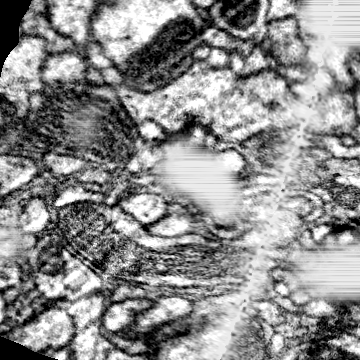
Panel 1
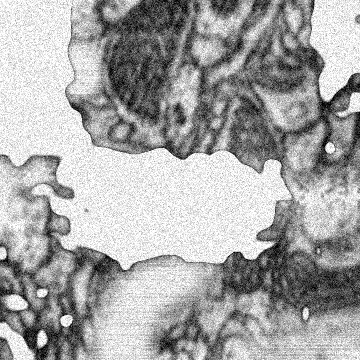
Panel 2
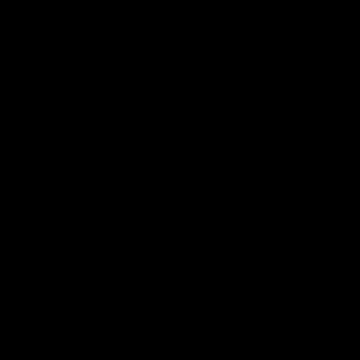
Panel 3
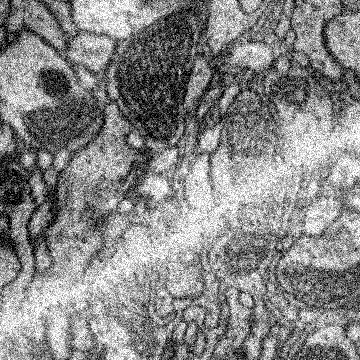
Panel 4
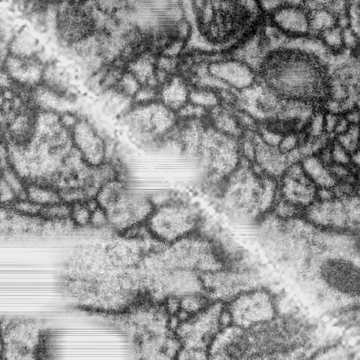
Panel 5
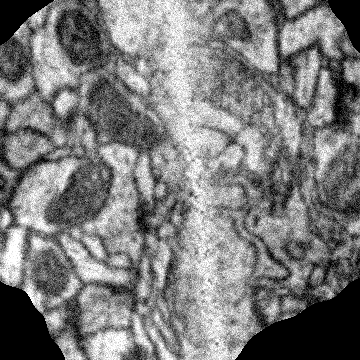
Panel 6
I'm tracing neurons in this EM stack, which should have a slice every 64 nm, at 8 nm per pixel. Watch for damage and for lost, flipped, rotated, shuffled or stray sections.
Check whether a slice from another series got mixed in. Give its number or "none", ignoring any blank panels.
5

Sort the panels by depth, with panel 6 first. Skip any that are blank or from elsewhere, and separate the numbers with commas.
6, 1, 4, 2

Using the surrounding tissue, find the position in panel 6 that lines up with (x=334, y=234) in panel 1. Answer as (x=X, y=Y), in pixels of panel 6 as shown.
(x=263, y=308)

